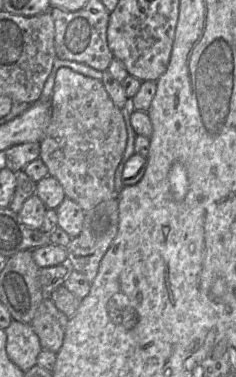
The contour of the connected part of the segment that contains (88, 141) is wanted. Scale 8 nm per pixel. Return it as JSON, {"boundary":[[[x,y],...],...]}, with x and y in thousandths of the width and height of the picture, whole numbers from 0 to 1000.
{"boundary":[[[263,178],[237,194],[237,207],[229,218],[229,233],[220,241],[220,255],[212,260],[212,318],[195,340],[191,355],[169,374],[169,411],[165,419],[186,430],[203,446],[203,467],[237,472],[258,488],[275,523],[318,533],[364,565],[436,533],[496,525],[500,509],[487,496],[487,456],[521,416],[538,379],[538,342],[525,310],[517,305],[513,289],[492,284],[462,257],[449,236],[441,233],[432,215],[411,210],[347,199],[339,194],[314,191],[309,186]]]}

